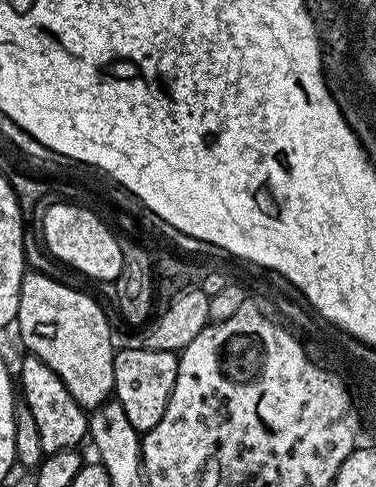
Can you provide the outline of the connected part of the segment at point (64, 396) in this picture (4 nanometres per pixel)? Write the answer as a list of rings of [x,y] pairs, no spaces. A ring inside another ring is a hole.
[[[27,356],[17,370],[17,386],[21,391],[21,401],[33,412],[33,420],[37,423],[37,432],[41,432],[41,448],[44,455],[62,450],[74,450],[89,434],[89,414],[82,406],[69,396],[69,388],[61,384],[61,376],[49,368],[40,358]]]

